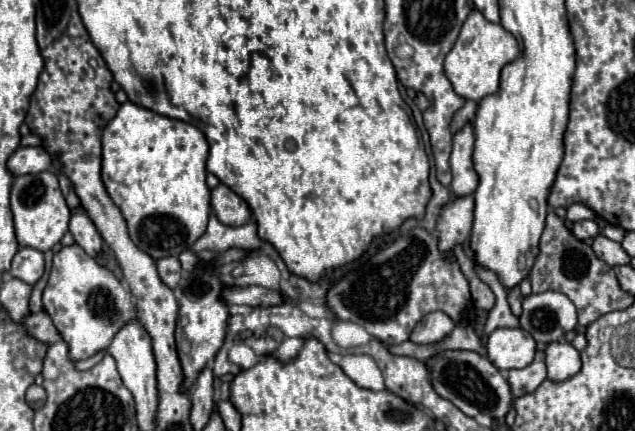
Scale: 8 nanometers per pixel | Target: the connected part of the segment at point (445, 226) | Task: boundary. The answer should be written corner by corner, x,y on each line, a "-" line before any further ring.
458,197
454,203
446,205
438,219
438,239
440,251
450,253
456,243
464,243
470,235
474,221
474,197

